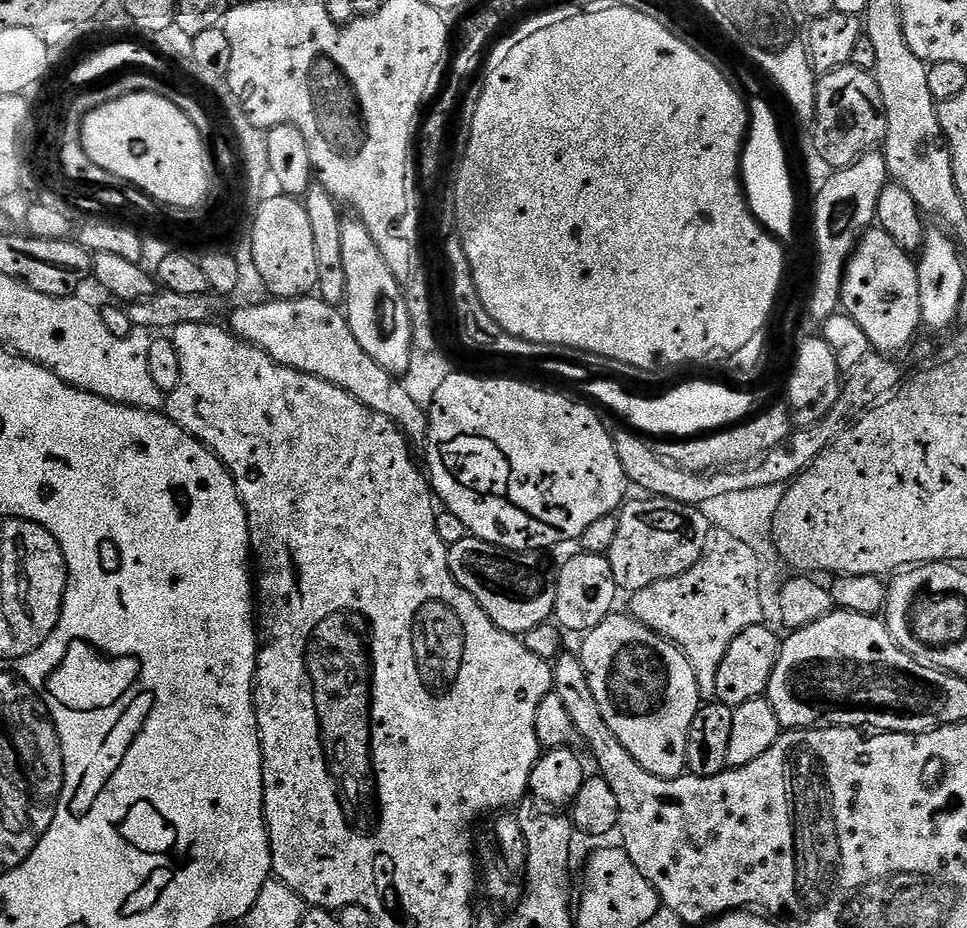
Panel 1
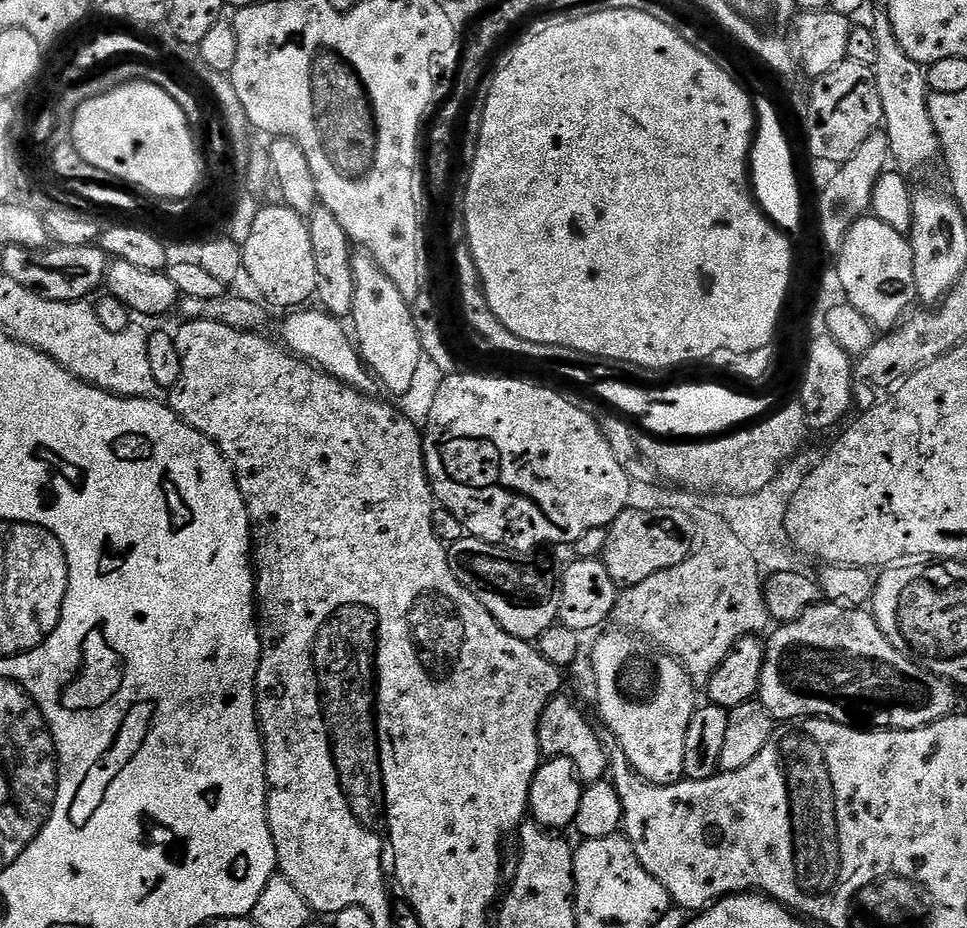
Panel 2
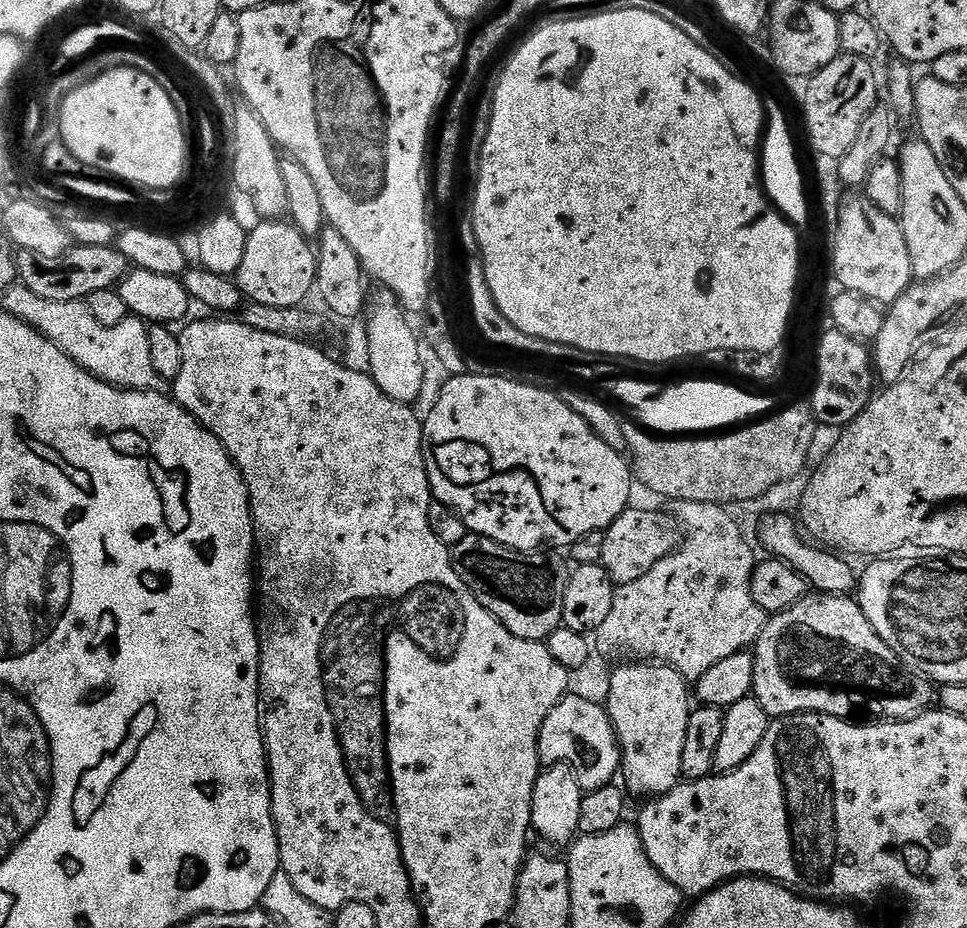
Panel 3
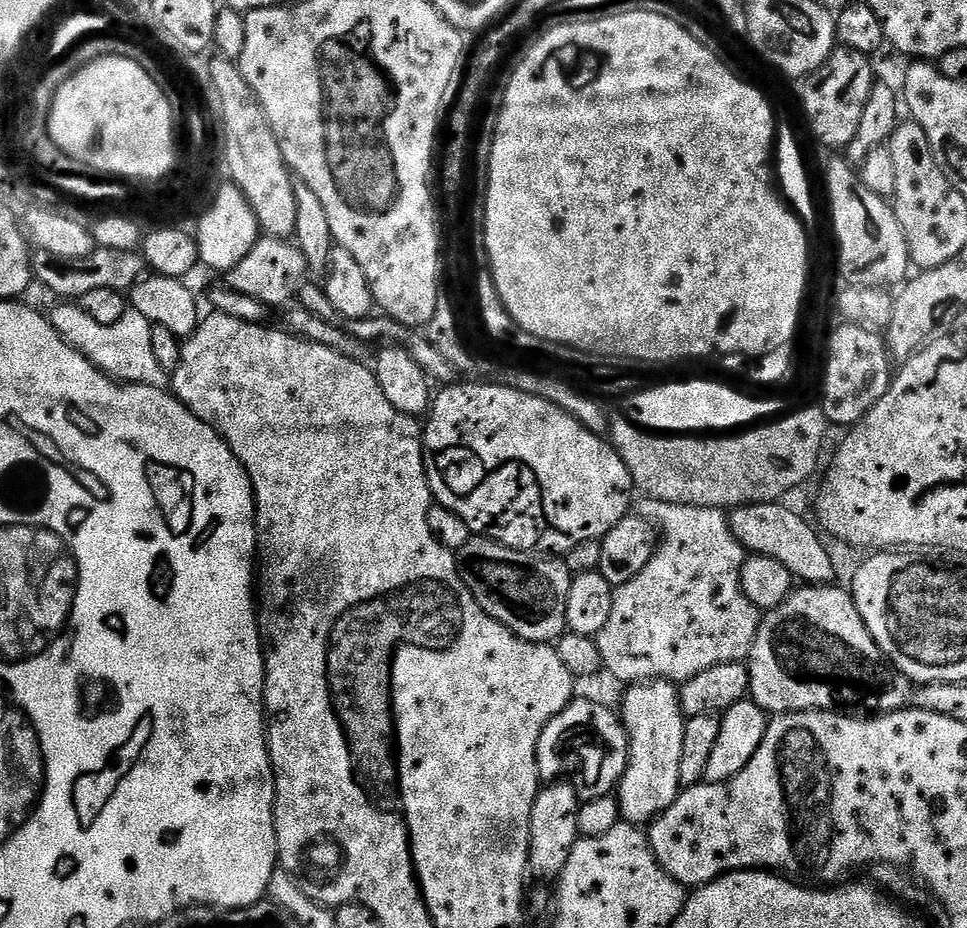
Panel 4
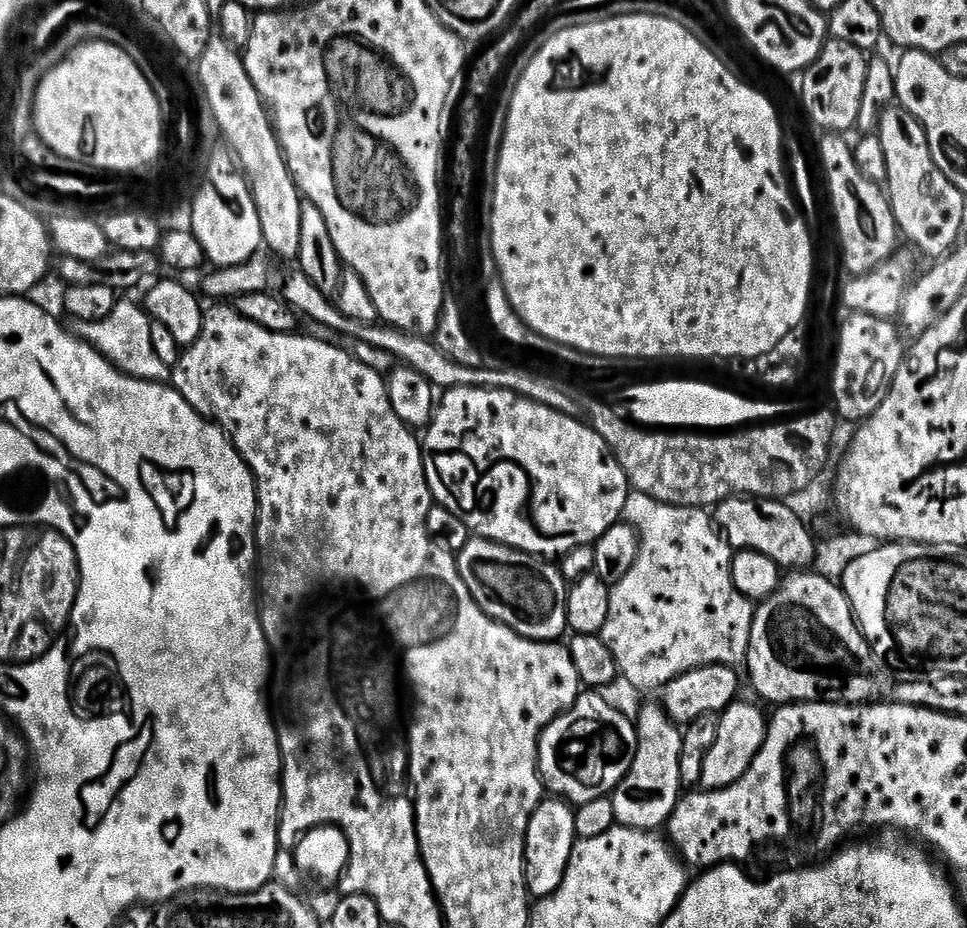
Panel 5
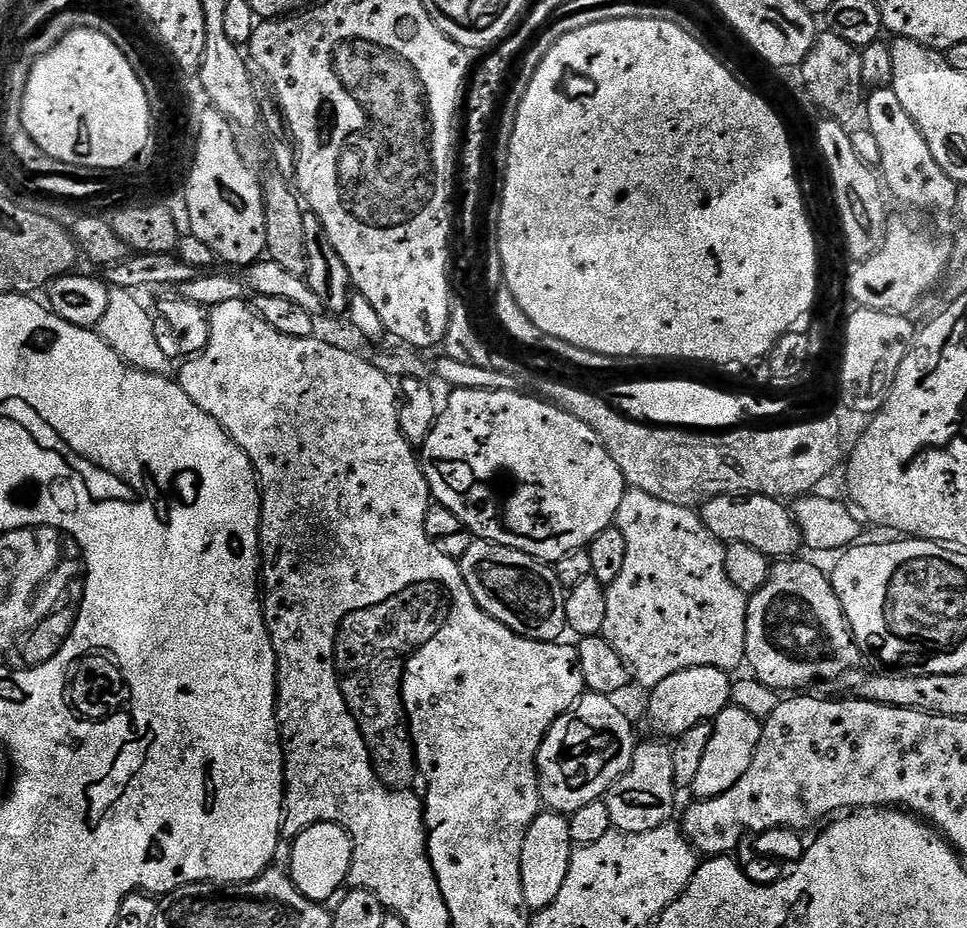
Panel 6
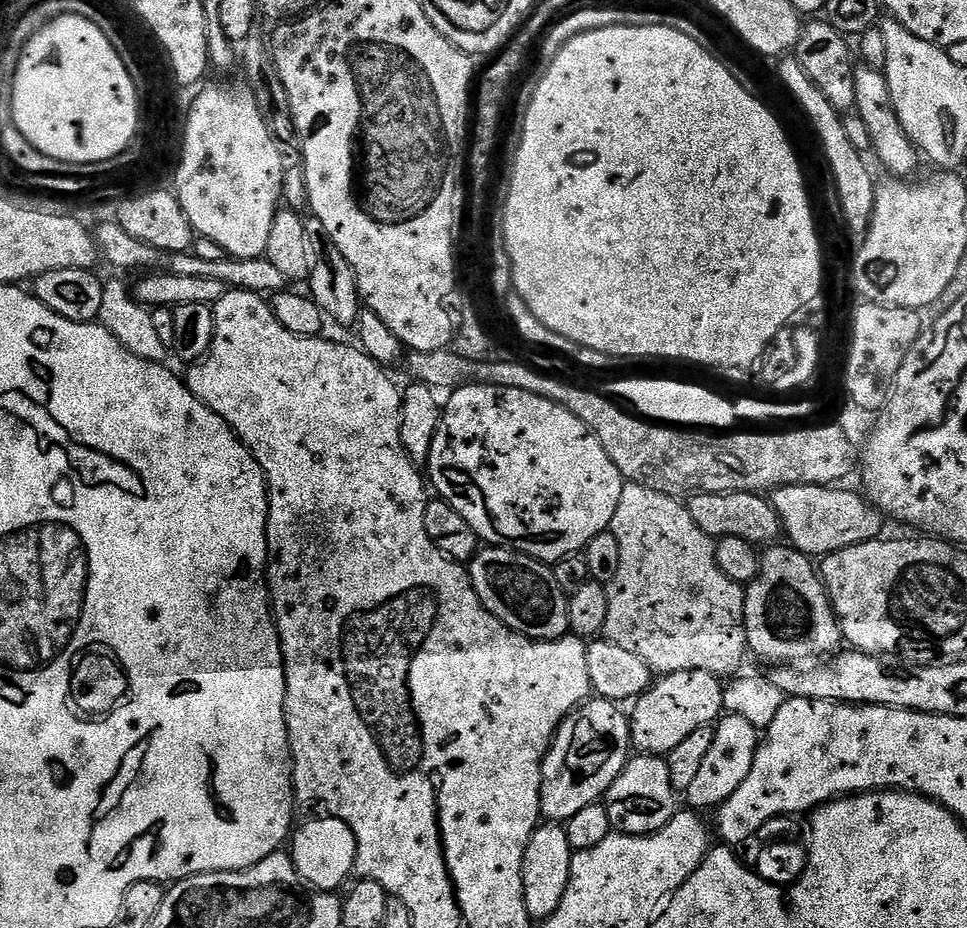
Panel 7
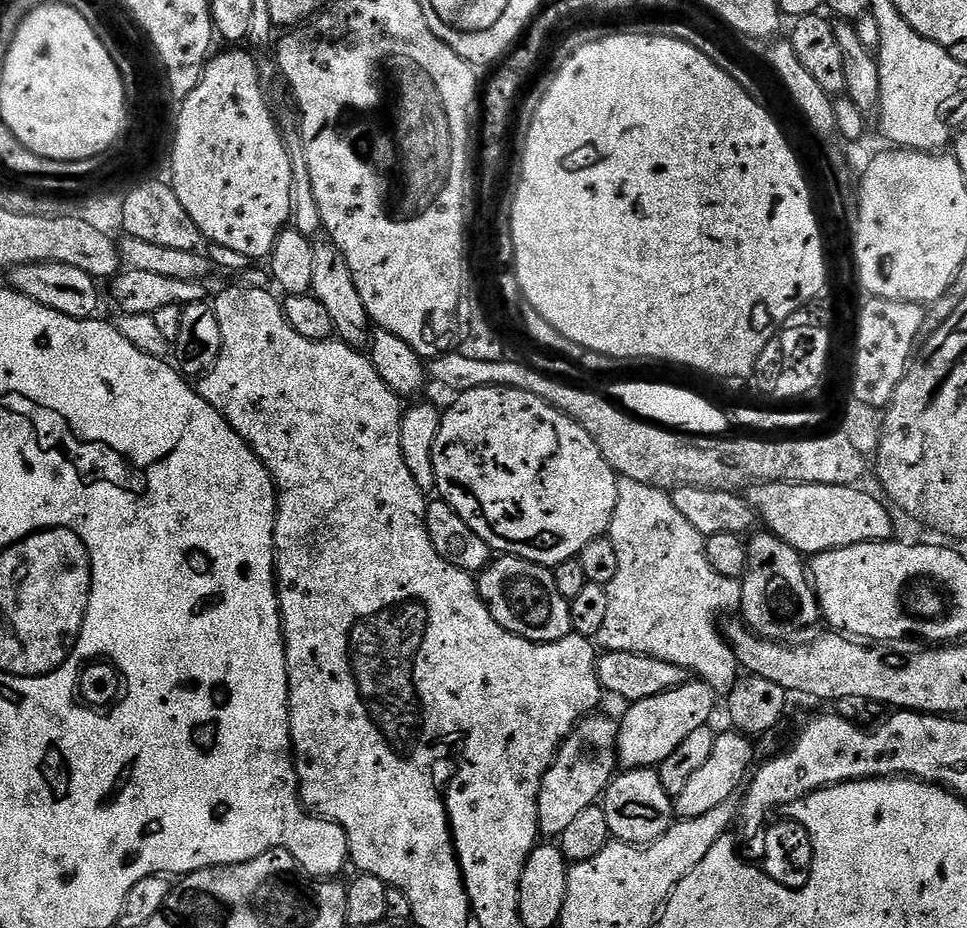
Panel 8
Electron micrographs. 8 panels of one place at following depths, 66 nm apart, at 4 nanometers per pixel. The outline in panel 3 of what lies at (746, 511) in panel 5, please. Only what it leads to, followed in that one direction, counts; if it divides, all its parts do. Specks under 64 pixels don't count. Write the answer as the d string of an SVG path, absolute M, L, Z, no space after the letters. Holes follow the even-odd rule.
M791 515L764 516L762 522L764 525L760 528L760 540L764 543L765 550L768 551L765 553L769 557L785 560L790 567L798 570L817 593L829 596L848 596L857 591L858 572L847 564L849 561L843 555L805 539L801 525Z

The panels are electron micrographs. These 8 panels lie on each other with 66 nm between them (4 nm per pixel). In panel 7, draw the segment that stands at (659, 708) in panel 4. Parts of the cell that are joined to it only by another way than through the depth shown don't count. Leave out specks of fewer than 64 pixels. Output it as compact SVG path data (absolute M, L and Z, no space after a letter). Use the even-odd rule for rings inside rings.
M636 754L618 774L606 797L610 822L617 833L625 836L648 836L656 832L678 810L678 793L672 789L668 761L662 756Z

